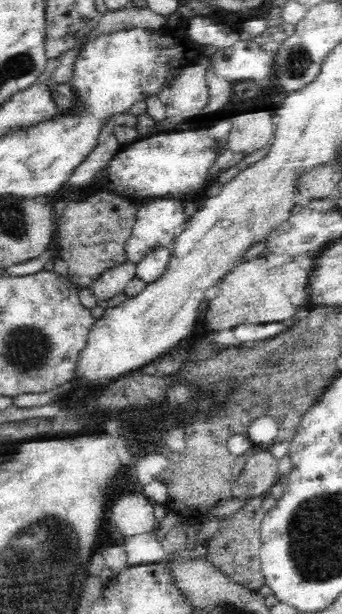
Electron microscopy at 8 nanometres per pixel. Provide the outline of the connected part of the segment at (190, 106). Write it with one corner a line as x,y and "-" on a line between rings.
200,54
198,60
184,66
182,72
173,80
172,86
159,92
160,102
178,108
183,113
196,116
208,102
208,85
205,71
210,65
210,59

